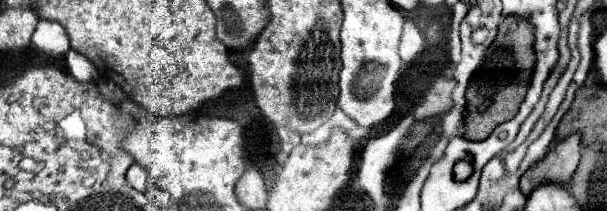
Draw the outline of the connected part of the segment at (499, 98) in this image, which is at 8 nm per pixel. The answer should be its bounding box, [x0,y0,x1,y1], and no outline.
[464,17,534,141]

